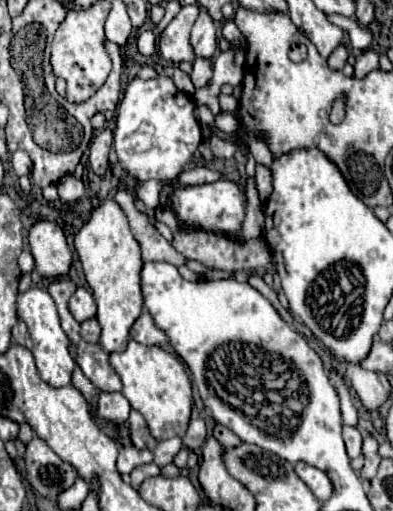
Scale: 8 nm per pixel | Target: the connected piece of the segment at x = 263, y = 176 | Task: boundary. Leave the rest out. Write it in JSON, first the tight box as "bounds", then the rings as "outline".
{"bounds":[256,164,272,204],"outline":[[[260,164],[256,166],[256,188],[258,188],[260,200],[266,204],[272,194],[272,176],[270,176],[270,170]]]}

